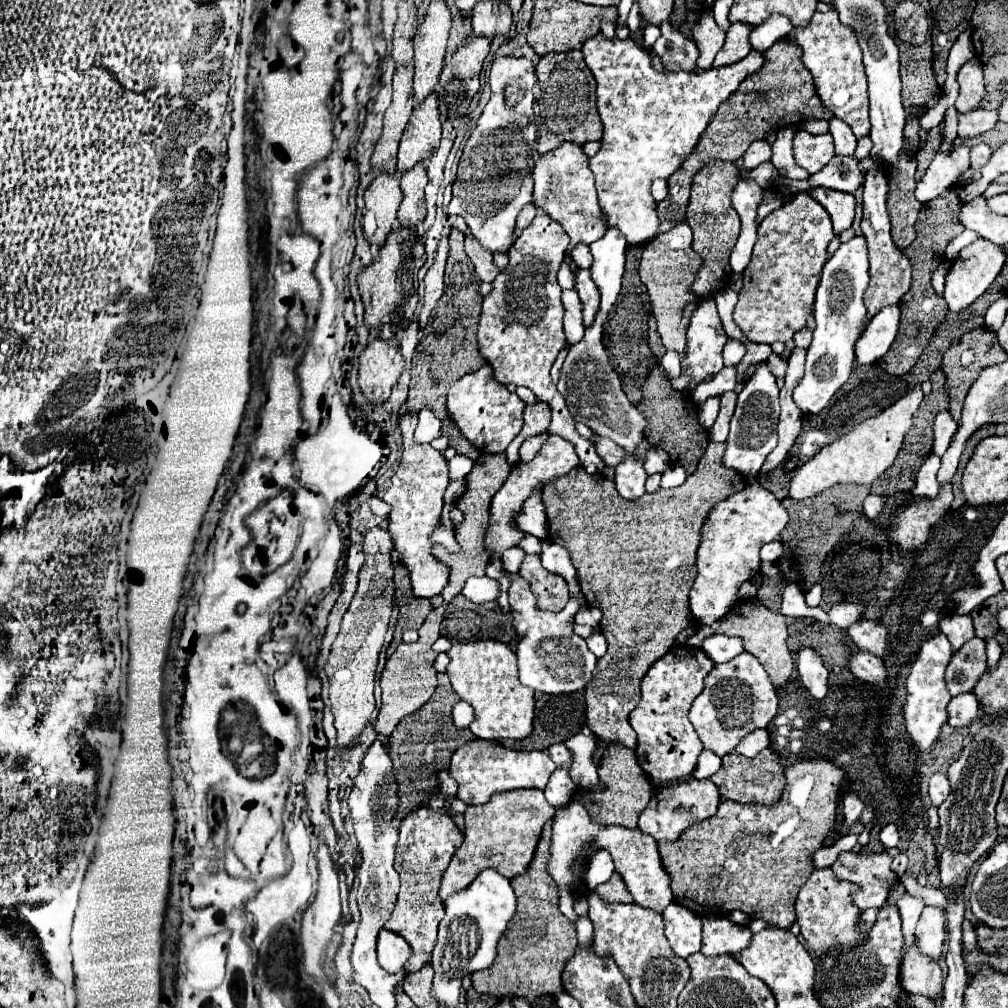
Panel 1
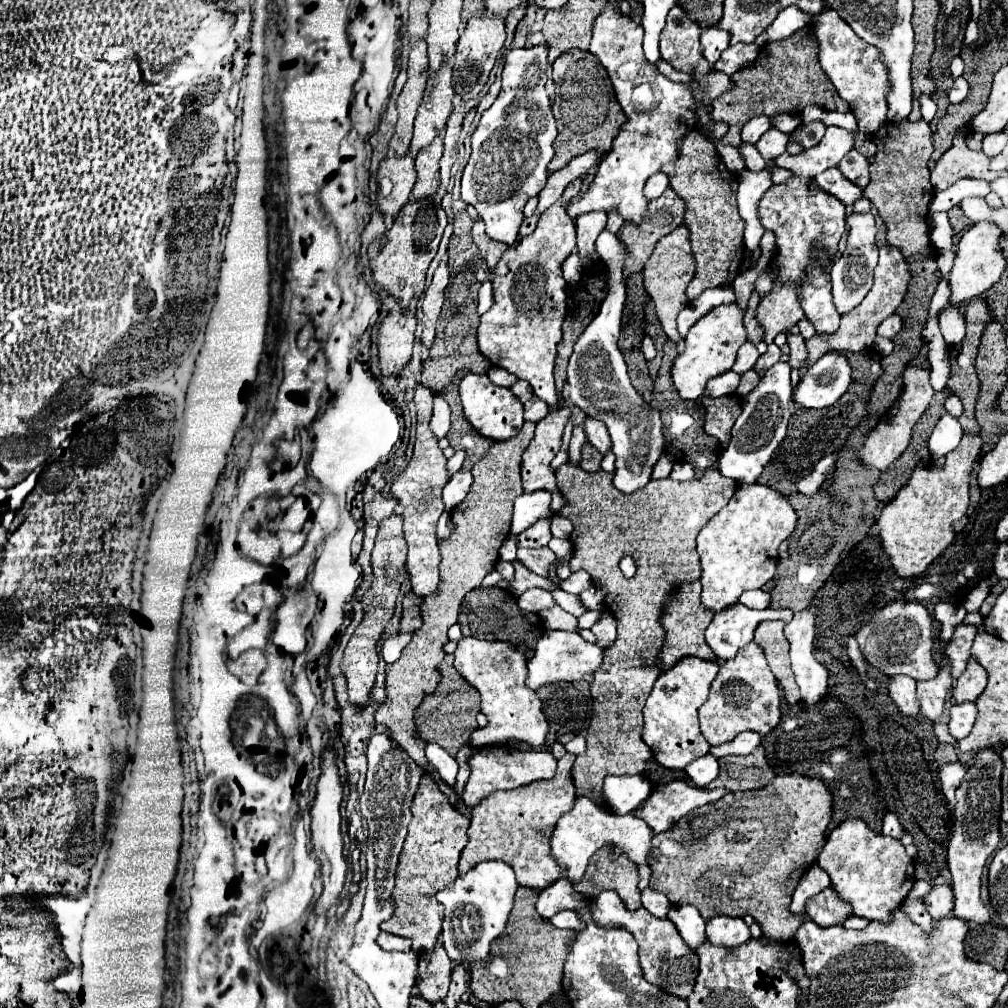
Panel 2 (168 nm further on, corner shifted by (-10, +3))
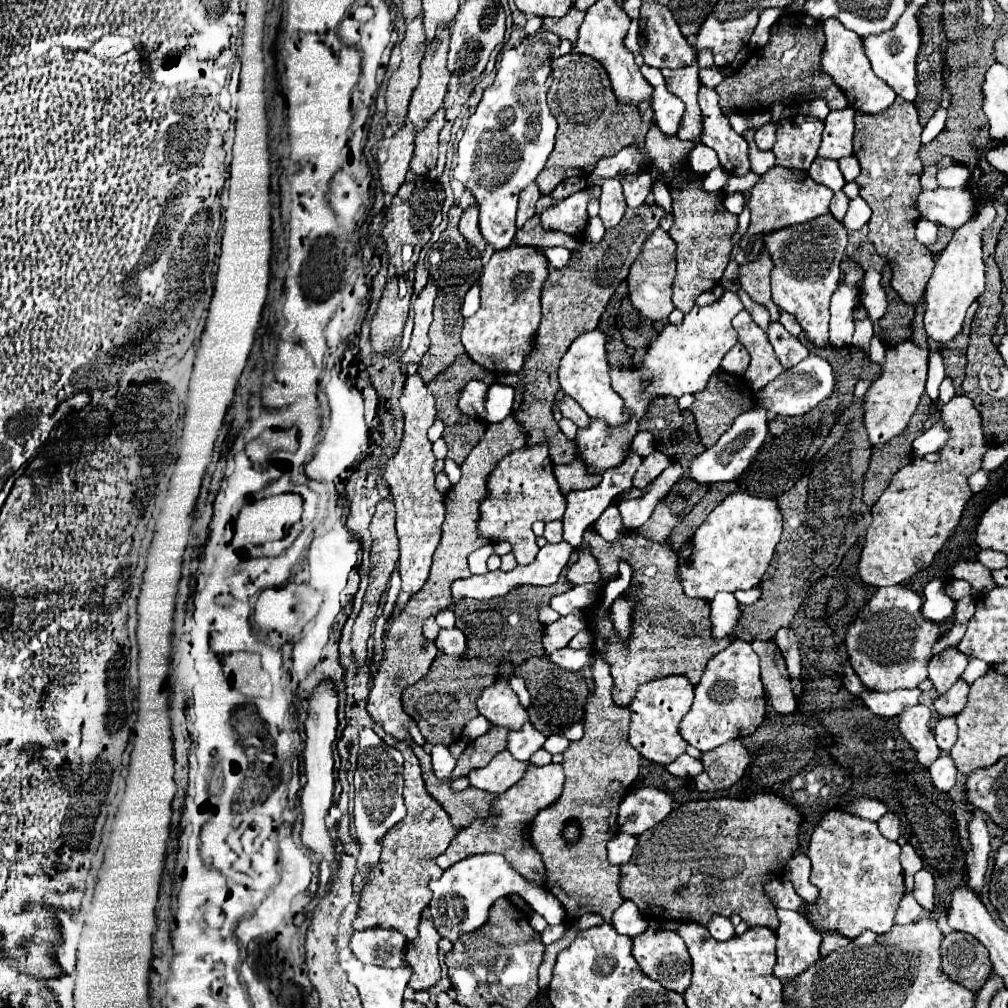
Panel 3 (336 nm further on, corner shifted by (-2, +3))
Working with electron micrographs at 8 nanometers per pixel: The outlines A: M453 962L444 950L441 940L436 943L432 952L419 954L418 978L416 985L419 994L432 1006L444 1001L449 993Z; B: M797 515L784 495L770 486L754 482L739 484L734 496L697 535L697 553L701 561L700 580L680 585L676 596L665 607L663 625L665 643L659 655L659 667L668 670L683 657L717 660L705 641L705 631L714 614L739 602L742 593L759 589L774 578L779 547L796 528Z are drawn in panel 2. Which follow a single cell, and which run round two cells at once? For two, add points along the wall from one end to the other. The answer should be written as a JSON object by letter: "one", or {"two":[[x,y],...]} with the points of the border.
{"A":"one","B":{"two":[[700,580],[700,602],[713,614]]}}

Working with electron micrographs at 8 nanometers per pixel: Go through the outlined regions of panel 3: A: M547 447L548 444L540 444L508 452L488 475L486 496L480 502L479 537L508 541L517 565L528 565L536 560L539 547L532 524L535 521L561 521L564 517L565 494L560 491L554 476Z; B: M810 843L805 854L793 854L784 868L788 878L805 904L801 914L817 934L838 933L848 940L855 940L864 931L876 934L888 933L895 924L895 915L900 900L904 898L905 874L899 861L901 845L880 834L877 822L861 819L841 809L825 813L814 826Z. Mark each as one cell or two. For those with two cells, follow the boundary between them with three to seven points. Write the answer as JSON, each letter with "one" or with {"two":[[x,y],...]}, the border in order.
{"A":"one","B":{"two":[[805,853],[810,862],[808,879],[818,891],[814,901],[805,902]]}}

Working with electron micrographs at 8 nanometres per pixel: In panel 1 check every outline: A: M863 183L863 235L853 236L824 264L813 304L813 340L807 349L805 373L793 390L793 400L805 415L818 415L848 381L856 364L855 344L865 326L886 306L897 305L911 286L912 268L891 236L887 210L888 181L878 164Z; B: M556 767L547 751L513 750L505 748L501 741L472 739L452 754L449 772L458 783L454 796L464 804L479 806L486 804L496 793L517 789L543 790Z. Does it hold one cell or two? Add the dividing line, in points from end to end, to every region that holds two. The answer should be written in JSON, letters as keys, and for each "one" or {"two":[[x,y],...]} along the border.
{"A":{"two":[[863,235],[866,242],[869,275],[862,295],[866,310],[862,323],[863,327]]},"B":"one"}

